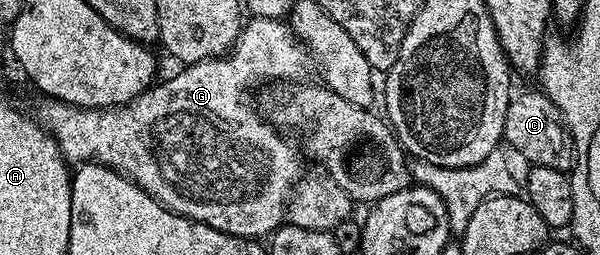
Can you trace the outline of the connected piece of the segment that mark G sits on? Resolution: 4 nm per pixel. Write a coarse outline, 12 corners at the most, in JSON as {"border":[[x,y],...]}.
{"border":[[249,17],[231,52],[126,105],[42,100],[66,162],[108,165],[230,237],[281,228],[298,150],[256,85],[307,53]]}

